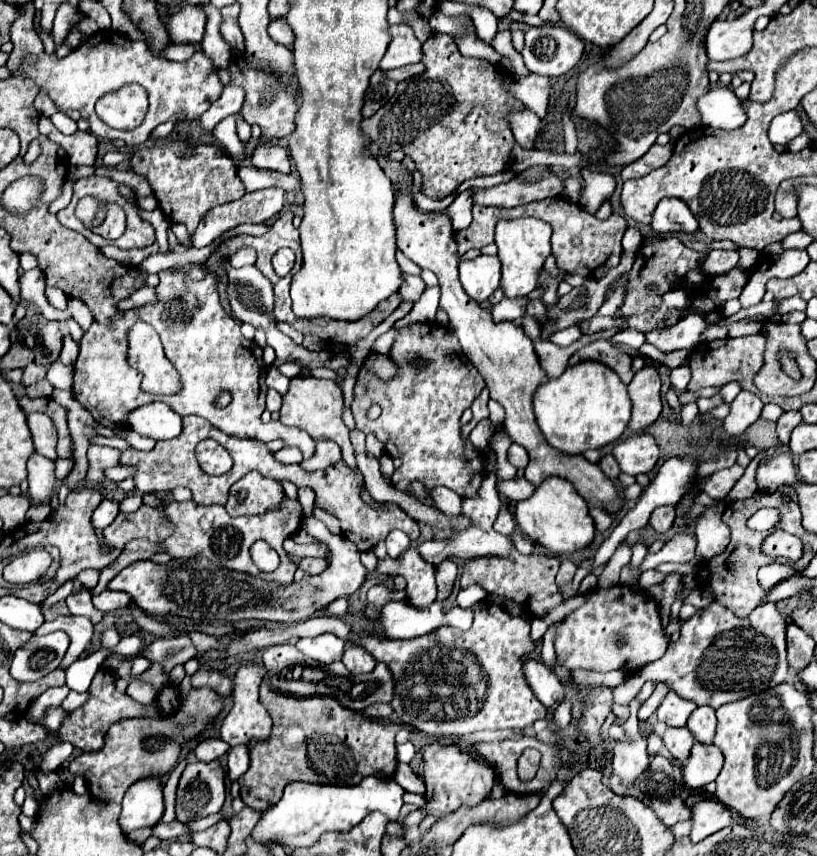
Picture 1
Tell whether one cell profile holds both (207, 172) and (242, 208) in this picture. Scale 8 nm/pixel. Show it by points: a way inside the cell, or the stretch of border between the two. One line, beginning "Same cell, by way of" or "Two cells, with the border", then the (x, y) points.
Two cells, with the border (191, 234), (195, 232), (201, 219), (207, 214), (209, 209), (236, 201), (243, 197), (246, 192)

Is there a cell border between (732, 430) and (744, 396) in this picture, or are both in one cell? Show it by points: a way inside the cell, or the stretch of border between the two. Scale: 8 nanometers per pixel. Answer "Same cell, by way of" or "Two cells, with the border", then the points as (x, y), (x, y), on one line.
Same cell, by way of (739, 412)

